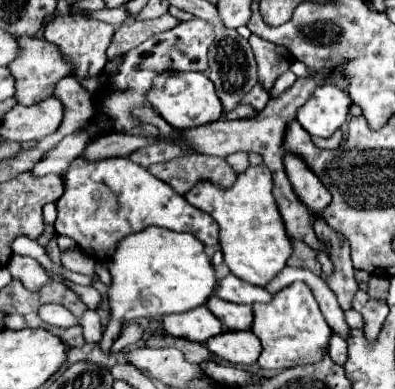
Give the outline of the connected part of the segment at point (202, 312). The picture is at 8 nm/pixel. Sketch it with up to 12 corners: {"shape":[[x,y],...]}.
{"shape":[[206,305],[164,315],[172,337],[204,343],[222,331]]}

